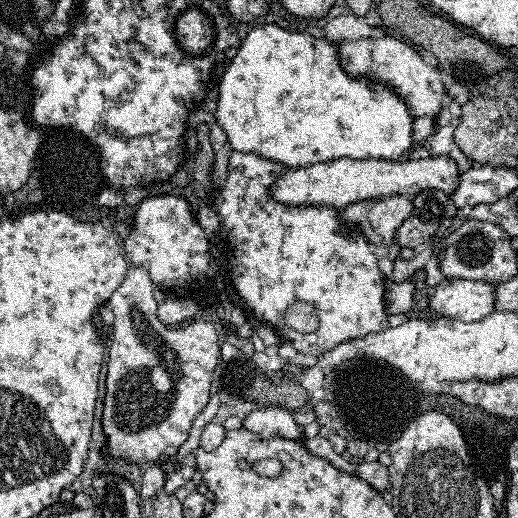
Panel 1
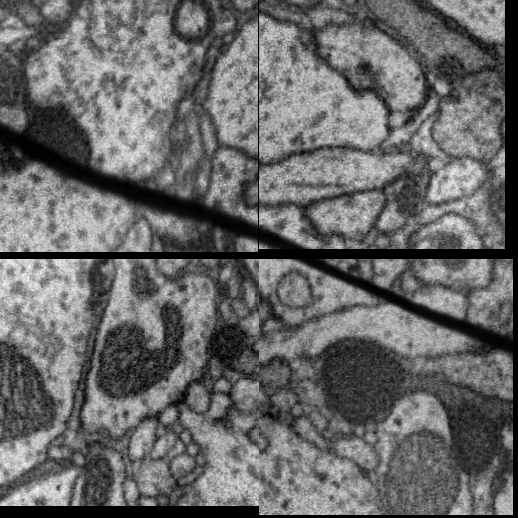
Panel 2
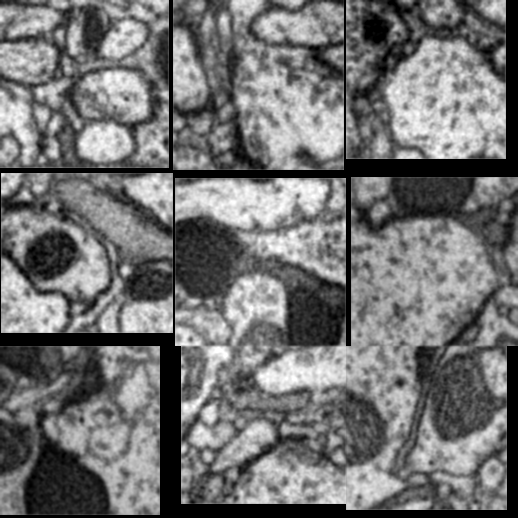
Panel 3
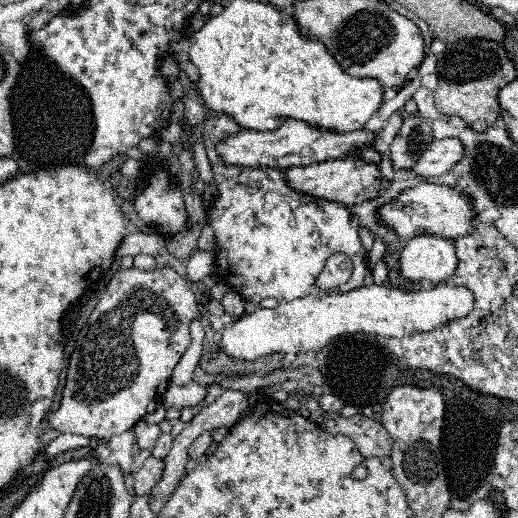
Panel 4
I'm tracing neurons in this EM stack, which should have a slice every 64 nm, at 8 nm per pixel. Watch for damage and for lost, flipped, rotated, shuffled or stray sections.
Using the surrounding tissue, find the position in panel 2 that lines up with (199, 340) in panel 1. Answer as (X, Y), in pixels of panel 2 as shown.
(197, 298)

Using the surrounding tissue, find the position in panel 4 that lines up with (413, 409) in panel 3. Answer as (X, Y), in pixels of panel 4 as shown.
(63, 373)

